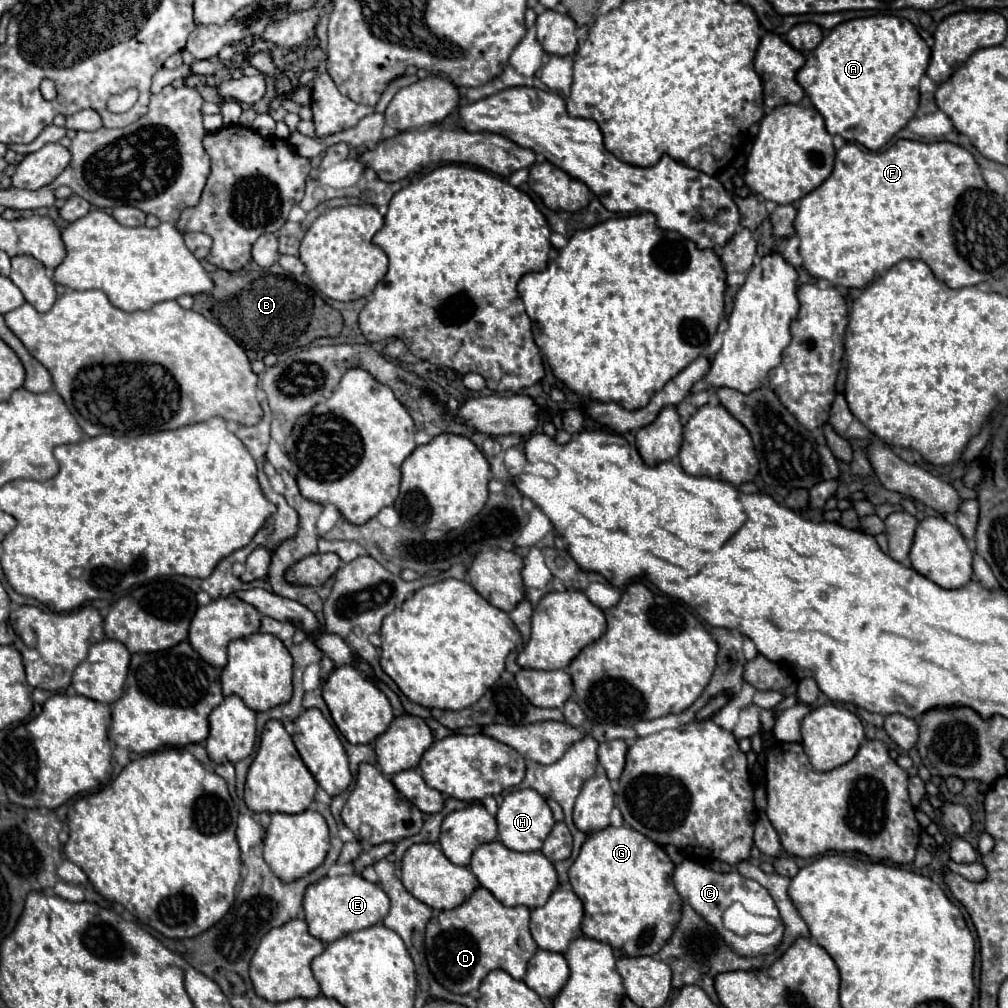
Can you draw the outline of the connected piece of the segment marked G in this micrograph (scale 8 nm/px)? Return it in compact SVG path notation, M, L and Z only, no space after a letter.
M608 826L590 834L568 872L584 904L582 932L608 944L618 958L656 956L680 920L682 900L672 886L672 872L674 864L662 846L632 828Z

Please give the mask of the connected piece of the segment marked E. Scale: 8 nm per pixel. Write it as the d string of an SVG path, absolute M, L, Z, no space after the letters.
M360 874L324 876L304 892L304 914L310 934L322 942L334 942L350 932L378 924L390 910L390 898L378 884L364 880Z

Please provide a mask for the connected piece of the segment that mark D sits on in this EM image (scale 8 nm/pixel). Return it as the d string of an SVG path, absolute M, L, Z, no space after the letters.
M476 888L474 894L454 910L442 910L436 924L426 928L426 962L438 984L454 994L470 994L478 990L482 978L498 966L512 978L522 980L528 958L538 950L530 936L530 910L526 906L508 908L498 902L486 888Z

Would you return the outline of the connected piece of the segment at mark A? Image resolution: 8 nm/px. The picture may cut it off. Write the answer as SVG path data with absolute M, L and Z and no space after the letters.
M868 16L868 18L854 18L854 20L848 20L848 22L842 22L838 24L834 30L830 30L830 34L820 42L820 46L816 46L816 50L808 52L806 56L806 64L798 70L796 74L796 82L804 88L804 92L810 96L814 108L824 116L824 122L826 122L826 130L836 136L840 134L846 142L858 142L862 146L866 146L868 150L880 150L898 130L902 130L908 120L914 116L916 108L918 108L918 98L920 98L920 92L918 92L918 82L920 78L926 74L926 68L928 68L928 62L930 62L930 48L926 46L926 42L920 38L920 34L916 32L914 24L910 20L904 20L904 18L896 18L896 16Z

